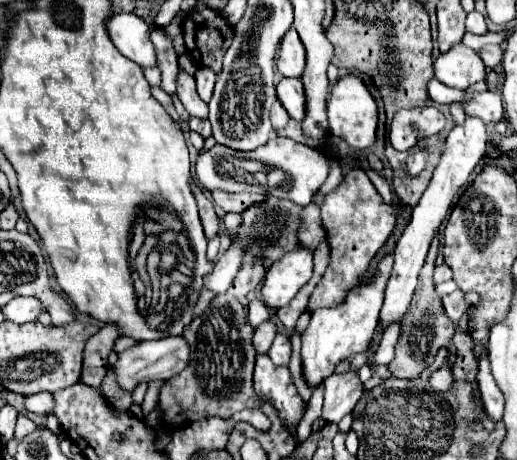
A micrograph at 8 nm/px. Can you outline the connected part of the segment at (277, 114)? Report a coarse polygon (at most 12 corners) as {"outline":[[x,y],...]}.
{"outline":[[274,102],[270,110],[270,120],[274,130],[282,130],[290,116],[288,112]]}

